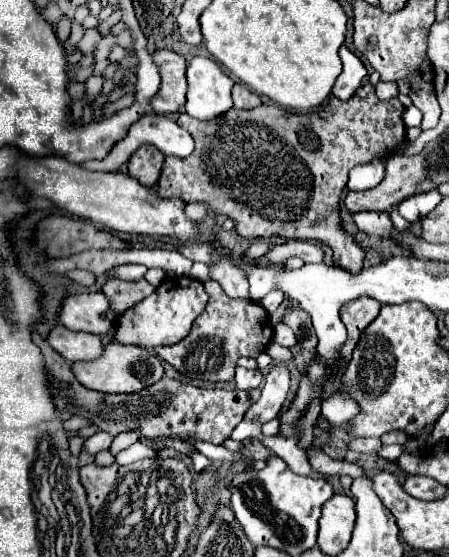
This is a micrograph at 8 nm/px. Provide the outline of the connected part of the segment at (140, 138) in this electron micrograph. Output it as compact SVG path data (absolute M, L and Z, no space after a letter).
M144 114L138 122L132 124L128 136L126 136L124 140L120 140L120 142L110 150L110 154L108 154L104 160L88 160L88 162L82 162L80 166L88 168L88 170L114 172L114 170L116 170L116 160L126 160L126 158L130 158L130 154L132 154L138 146L142 146L142 144L152 144L152 146L156 146L160 152L164 152L166 156L172 154L172 156L178 156L178 158L186 158L186 156L190 156L192 150L194 150L194 140L192 140L192 136L190 136L186 130L182 130L174 120L170 120L170 118L166 118L166 116L158 116L158 114Z

